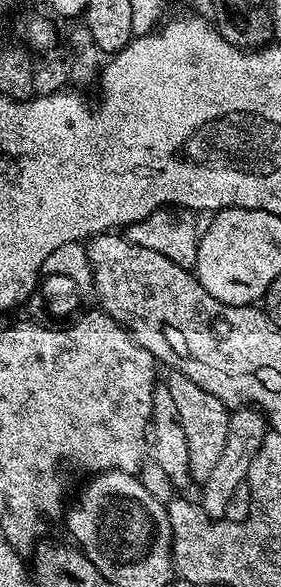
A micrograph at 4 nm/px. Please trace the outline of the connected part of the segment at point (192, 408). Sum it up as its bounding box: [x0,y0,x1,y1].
[165,371,231,486]

